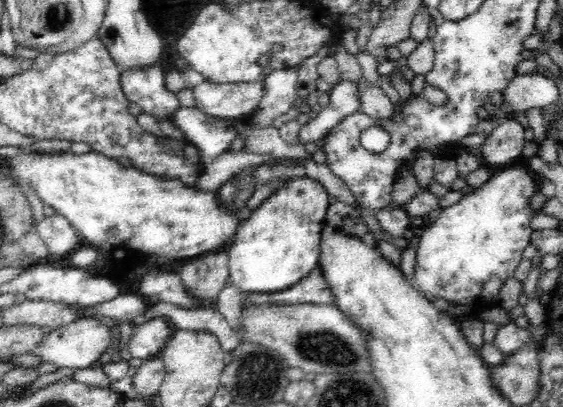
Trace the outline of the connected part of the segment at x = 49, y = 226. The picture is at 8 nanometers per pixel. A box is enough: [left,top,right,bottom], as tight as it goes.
[33,215,80,255]

